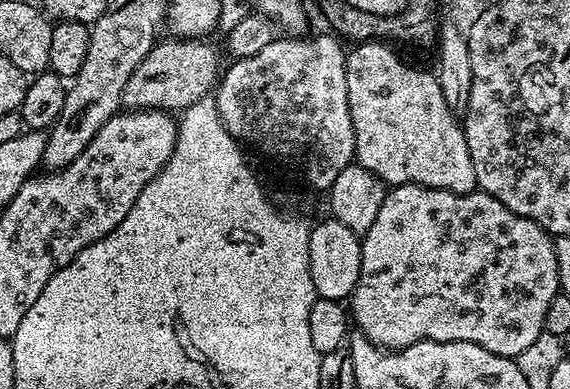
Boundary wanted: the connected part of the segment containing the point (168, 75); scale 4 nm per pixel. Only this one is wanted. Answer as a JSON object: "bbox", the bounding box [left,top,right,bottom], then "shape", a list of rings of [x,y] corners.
{"bbox":[122,38,222,114],"shape":[[[204,38],[161,39],[138,62],[138,70],[130,74],[130,82],[122,89],[122,105],[128,110],[159,110],[169,114],[189,108],[205,99],[217,87],[222,75],[222,63],[216,48]]]}

